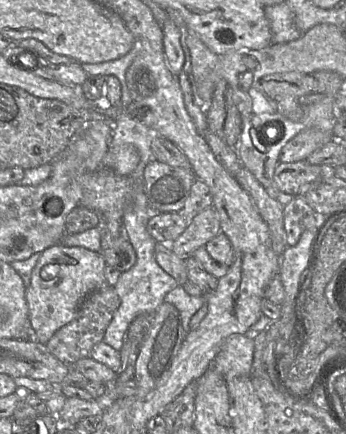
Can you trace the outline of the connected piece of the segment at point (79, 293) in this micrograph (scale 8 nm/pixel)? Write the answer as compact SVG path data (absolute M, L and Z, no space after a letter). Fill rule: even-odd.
M58 243L40 253L25 294L31 334L36 341L45 345L60 328L74 319L80 305L91 293L109 286L105 266L100 252L83 247L66 247Z

